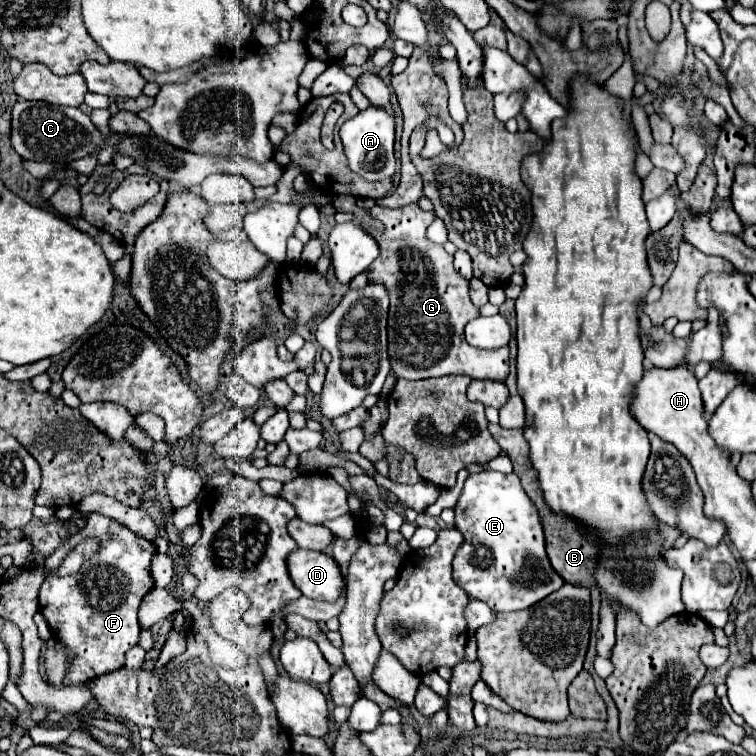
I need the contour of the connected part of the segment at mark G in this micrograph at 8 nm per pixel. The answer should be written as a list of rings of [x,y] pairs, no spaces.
[[[410,204],[402,208],[386,208],[375,205],[368,214],[382,222],[382,230],[366,226],[364,230],[376,238],[380,248],[380,256],[366,270],[370,284],[382,284],[390,296],[390,312],[388,312],[388,354],[392,364],[392,374],[396,378],[406,380],[422,380],[432,376],[456,376],[466,374],[474,380],[498,380],[504,382],[508,376],[508,352],[490,352],[478,350],[464,340],[464,326],[480,316],[479,308],[468,298],[468,280],[462,278],[454,266],[452,256],[438,244],[426,238],[426,228],[434,222],[434,212],[424,212],[418,204]]]

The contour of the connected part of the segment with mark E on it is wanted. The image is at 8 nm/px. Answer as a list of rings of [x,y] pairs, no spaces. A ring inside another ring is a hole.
[[[502,472],[470,474],[454,510],[456,510],[456,528],[464,534],[464,544],[460,546],[452,562],[454,582],[470,598],[486,602],[494,612],[518,612],[534,606],[536,602],[556,592],[564,584],[564,580],[556,574],[556,570],[550,566],[550,560],[546,556],[544,530],[542,530],[538,508],[534,508],[534,502],[526,496],[514,472],[512,474],[502,474]]]

